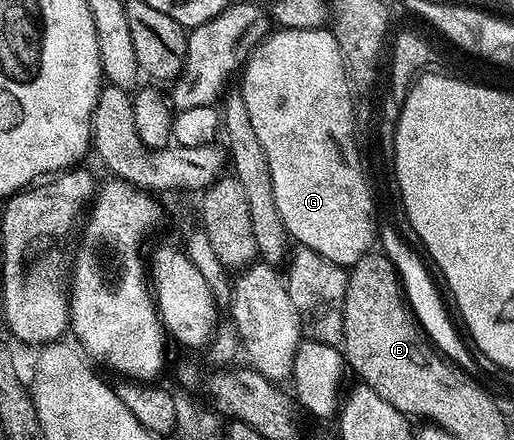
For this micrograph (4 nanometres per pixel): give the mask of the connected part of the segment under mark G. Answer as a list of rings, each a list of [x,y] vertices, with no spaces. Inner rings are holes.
[[[327,27],[311,28],[310,30],[280,28],[273,31],[252,51],[252,55],[249,56],[247,64],[242,69],[243,76],[244,81],[238,85],[238,91],[246,102],[246,111],[250,113],[250,123],[254,126],[254,134],[258,134],[258,142],[262,142],[262,150],[266,150],[266,158],[270,162],[270,178],[274,182],[274,202],[278,206],[278,214],[282,214],[282,222],[286,226],[289,237],[299,247],[314,250],[318,254],[322,254],[322,258],[330,258],[330,262],[335,264],[345,266],[357,264],[363,256],[368,255],[377,239],[378,221],[376,222],[372,217],[372,192],[368,189],[368,180],[364,177],[366,168],[360,159],[357,148],[358,124],[354,119],[354,108],[352,112],[354,92],[348,83],[348,72],[344,68],[342,50],[338,46],[336,36]]]

